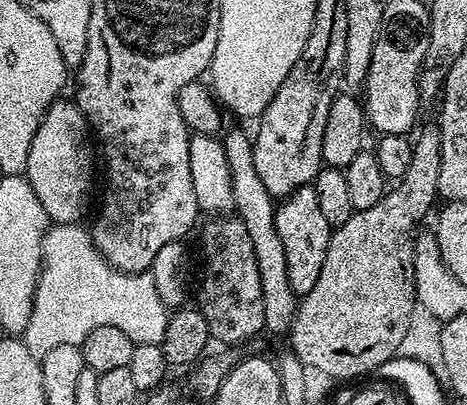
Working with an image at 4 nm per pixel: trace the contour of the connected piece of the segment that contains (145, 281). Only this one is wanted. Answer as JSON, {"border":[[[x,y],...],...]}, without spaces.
{"border":[[[81,223],[54,224],[45,230],[41,244],[41,274],[37,277],[31,319],[23,334],[27,351],[40,358],[55,347],[81,345],[95,327],[119,327],[119,331],[125,332],[134,345],[161,345],[171,313],[163,299],[159,299],[152,272],[125,273],[108,265],[101,252],[93,246],[90,230],[83,226]]]}

